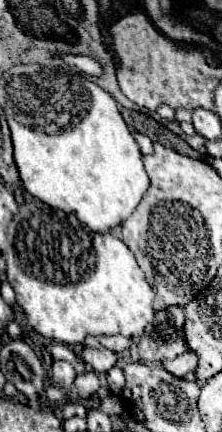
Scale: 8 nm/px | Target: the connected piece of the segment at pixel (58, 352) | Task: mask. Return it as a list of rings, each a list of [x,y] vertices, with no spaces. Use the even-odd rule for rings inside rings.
[[[54,343],[52,347],[50,347],[50,355],[52,355],[54,360],[64,360],[68,361],[74,369],[76,369],[76,373],[78,375],[82,375],[84,373],[84,363],[66,347],[66,345],[60,345],[60,343]]]

